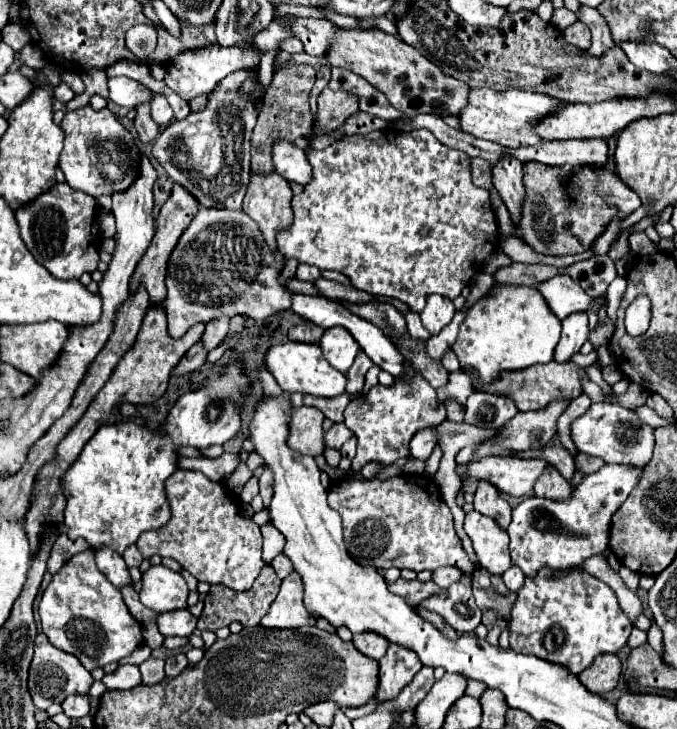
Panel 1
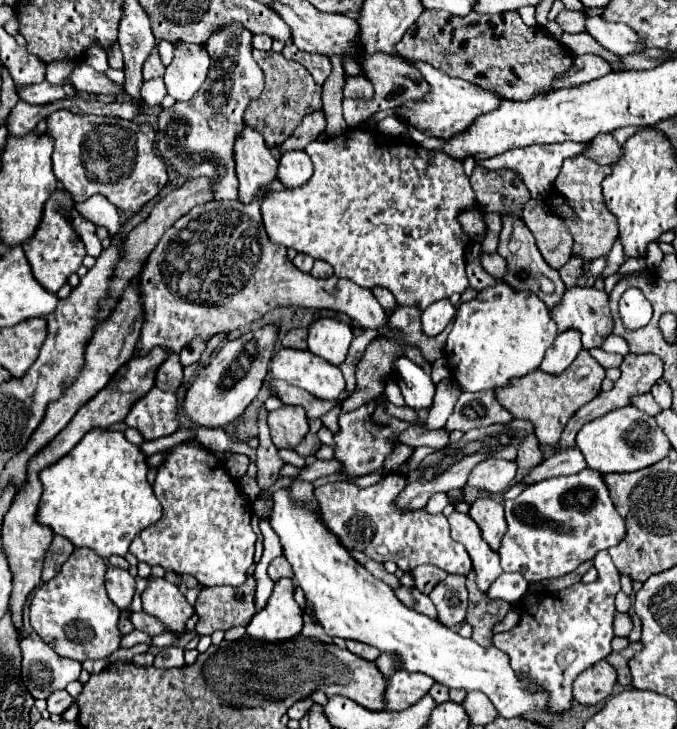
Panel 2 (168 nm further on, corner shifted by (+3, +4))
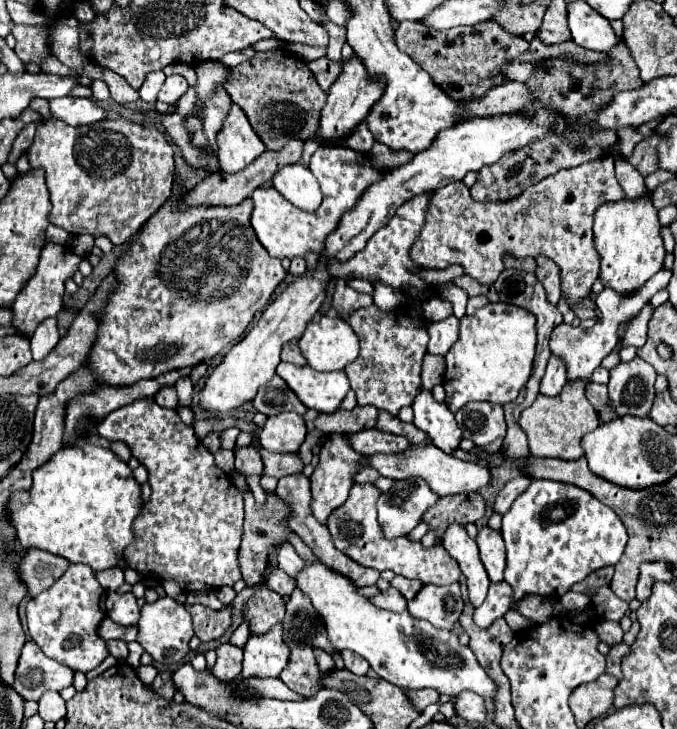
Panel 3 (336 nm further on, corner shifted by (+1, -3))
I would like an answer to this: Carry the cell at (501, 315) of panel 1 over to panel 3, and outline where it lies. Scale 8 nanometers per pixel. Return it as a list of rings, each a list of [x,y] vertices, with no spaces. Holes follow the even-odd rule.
[[[488,303],[486,307],[478,309],[474,315],[466,315],[460,319],[460,337],[446,353],[446,375],[444,375],[444,389],[446,389],[446,405],[450,411],[458,411],[468,401],[490,401],[490,403],[510,403],[516,399],[524,383],[528,383],[534,367],[536,355],[536,317],[522,307],[512,307],[512,303]]]

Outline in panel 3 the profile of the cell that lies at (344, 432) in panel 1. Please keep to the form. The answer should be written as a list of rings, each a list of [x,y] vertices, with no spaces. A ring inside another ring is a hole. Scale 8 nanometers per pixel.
[[[258,447],[258,453],[264,461],[264,475],[280,479],[284,475],[294,475],[304,469],[304,463],[298,453],[296,455],[280,455],[280,453],[270,453],[262,447]]]

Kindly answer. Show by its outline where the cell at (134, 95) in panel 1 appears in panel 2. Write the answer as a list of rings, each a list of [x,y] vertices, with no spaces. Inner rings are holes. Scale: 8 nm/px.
[[[78,62],[74,70],[68,76],[70,86],[76,92],[86,92],[86,94],[122,94],[120,84],[112,84],[102,72],[96,72],[90,68],[86,62]]]

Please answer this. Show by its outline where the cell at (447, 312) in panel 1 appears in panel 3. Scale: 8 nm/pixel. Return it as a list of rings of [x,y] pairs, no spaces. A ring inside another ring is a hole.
[[[452,315],[444,321],[432,321],[428,323],[428,353],[436,353],[436,355],[446,355],[448,349],[456,343],[458,339],[458,319]]]

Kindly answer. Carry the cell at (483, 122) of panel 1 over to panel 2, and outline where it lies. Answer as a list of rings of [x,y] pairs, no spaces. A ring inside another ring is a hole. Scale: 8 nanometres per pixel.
[[[412,60],[412,64],[420,72],[420,76],[428,82],[430,90],[428,90],[428,94],[422,100],[406,102],[406,104],[398,106],[396,108],[396,118],[406,120],[410,126],[422,130],[428,136],[448,140],[454,134],[464,132],[472,124],[472,120],[476,120],[480,114],[498,108],[498,104],[502,102],[494,92],[482,90],[482,88],[478,88],[474,84],[468,84],[464,80],[458,80],[458,78],[450,78],[444,72],[438,72],[436,68],[432,68],[426,62],[414,62]]]

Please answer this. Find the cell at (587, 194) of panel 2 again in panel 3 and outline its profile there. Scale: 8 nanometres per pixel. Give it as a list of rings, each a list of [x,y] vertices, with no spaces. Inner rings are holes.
[[[614,157],[594,159],[588,163],[582,163],[580,167],[570,167],[570,169],[558,171],[556,175],[548,175],[534,187],[526,189],[520,197],[504,203],[476,203],[462,181],[449,183],[434,191],[432,205],[428,209],[426,227],[420,233],[420,239],[412,245],[412,259],[424,269],[428,267],[446,269],[452,263],[460,263],[464,265],[466,275],[474,277],[476,281],[494,283],[504,269],[504,263],[502,263],[504,251],[512,251],[516,257],[528,257],[528,255],[538,257],[542,253],[558,263],[562,271],[562,293],[568,293],[568,303],[572,309],[576,309],[576,315],[580,319],[594,319],[596,311],[576,307],[578,299],[590,293],[592,283],[596,281],[596,275],[600,271],[600,255],[596,255],[596,245],[592,243],[592,219],[600,203],[610,199],[622,199],[622,197],[624,197],[624,191],[614,177]]]

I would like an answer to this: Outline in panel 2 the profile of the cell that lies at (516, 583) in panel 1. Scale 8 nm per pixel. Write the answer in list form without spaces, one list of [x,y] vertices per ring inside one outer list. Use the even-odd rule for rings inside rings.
[[[500,574],[488,588],[486,596],[492,600],[506,600],[510,604],[520,602],[520,598],[528,592],[528,582],[526,578],[518,574]]]

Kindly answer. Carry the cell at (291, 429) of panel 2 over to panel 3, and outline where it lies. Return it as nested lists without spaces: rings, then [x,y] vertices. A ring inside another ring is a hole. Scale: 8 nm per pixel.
[[[298,413],[268,417],[260,431],[260,445],[272,453],[296,453],[306,439],[306,425]]]

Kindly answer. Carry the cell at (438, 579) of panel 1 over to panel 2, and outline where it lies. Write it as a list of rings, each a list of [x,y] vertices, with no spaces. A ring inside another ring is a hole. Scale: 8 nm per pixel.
[[[418,566],[412,568],[410,574],[414,576],[414,588],[420,590],[422,594],[428,594],[430,588],[434,588],[434,584],[438,584],[440,580],[444,580],[448,574],[434,568],[434,566]]]

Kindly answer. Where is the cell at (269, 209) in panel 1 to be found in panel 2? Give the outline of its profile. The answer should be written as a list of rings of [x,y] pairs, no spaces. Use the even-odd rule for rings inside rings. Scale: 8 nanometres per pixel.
[[[244,126],[234,142],[234,162],[236,176],[240,180],[240,200],[250,202],[260,186],[276,180],[278,160],[272,156],[270,148],[262,140],[262,134]]]

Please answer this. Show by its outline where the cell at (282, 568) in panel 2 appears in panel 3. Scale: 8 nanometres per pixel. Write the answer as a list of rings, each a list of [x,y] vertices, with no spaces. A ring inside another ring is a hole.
[[[274,569],[266,579],[266,587],[280,595],[290,595],[296,589],[296,581],[292,577],[288,577],[282,569]]]

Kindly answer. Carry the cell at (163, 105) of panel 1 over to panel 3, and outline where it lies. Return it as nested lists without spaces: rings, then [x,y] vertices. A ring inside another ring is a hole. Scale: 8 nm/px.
[[[154,71],[148,75],[148,79],[144,81],[144,87],[140,87],[140,99],[146,103],[156,103],[156,95],[160,93],[160,87],[164,85],[166,75],[162,71]]]

